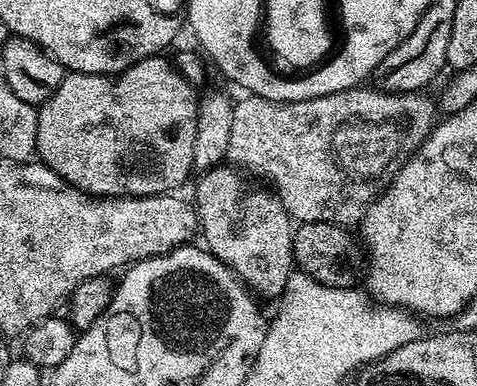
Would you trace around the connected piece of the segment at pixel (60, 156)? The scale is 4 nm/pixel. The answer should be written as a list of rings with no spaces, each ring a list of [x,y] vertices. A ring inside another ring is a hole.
[[[167,55],[151,56],[140,60],[134,66],[130,66],[125,72],[111,76],[99,76],[98,74],[86,74],[85,72],[68,72],[64,77],[62,86],[51,98],[39,105],[36,117],[38,118],[38,134],[36,135],[36,156],[39,163],[46,165],[54,174],[58,174],[70,186],[78,190],[88,192],[92,196],[162,196],[177,191],[179,184],[188,180],[188,175],[193,175],[194,140],[198,130],[199,104],[197,89],[188,81]]]

